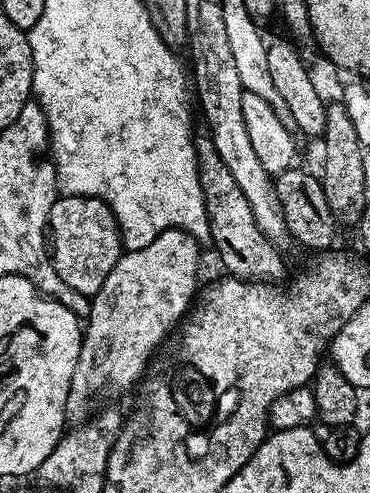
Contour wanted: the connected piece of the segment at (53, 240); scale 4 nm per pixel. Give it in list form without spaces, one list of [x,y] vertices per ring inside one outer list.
[[[61,194],[50,209],[48,225],[50,258],[58,277],[78,293],[96,295],[122,254],[120,227],[112,210],[101,199],[89,195]]]

